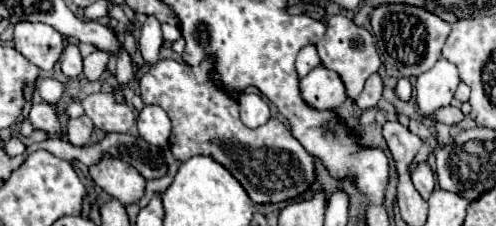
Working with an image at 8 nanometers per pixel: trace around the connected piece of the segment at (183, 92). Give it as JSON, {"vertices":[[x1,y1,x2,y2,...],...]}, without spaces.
{"vertices":[[147,16,141,28,139,50,149,70,141,76,139,90,145,104,161,106,171,118,171,154,179,162,197,154,211,156,239,180,255,204,279,204,301,196,315,182,315,158,303,150,303,146,291,136,289,128,277,118,269,118,259,128,247,128,239,120,237,98,211,80,215,58,209,56,195,68,189,68,183,62,177,66,173,60,157,58,161,38,159,20]]}

